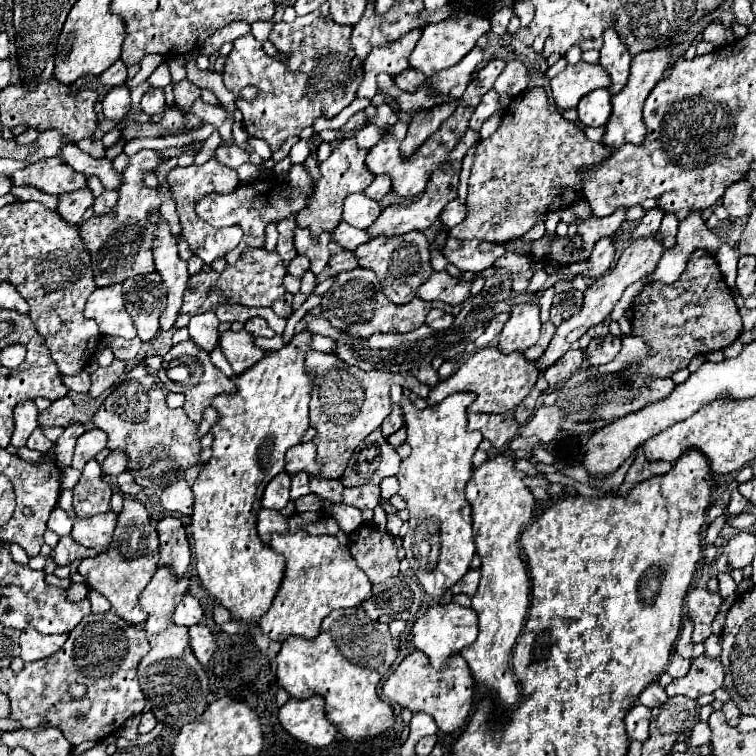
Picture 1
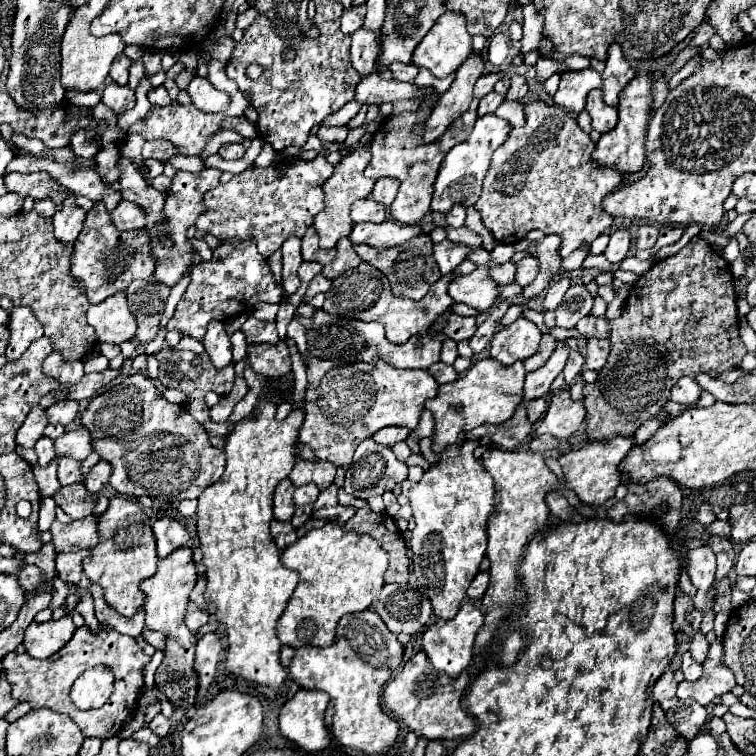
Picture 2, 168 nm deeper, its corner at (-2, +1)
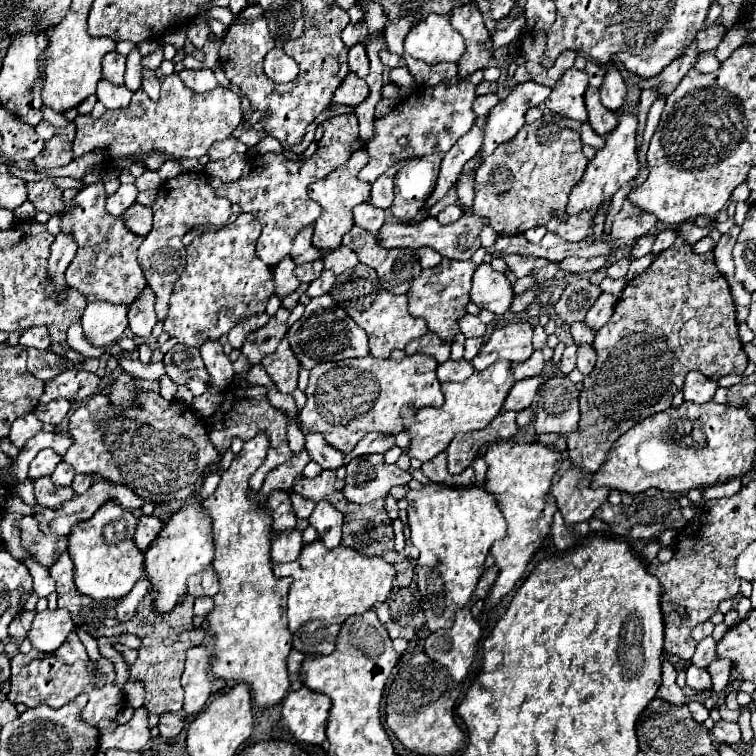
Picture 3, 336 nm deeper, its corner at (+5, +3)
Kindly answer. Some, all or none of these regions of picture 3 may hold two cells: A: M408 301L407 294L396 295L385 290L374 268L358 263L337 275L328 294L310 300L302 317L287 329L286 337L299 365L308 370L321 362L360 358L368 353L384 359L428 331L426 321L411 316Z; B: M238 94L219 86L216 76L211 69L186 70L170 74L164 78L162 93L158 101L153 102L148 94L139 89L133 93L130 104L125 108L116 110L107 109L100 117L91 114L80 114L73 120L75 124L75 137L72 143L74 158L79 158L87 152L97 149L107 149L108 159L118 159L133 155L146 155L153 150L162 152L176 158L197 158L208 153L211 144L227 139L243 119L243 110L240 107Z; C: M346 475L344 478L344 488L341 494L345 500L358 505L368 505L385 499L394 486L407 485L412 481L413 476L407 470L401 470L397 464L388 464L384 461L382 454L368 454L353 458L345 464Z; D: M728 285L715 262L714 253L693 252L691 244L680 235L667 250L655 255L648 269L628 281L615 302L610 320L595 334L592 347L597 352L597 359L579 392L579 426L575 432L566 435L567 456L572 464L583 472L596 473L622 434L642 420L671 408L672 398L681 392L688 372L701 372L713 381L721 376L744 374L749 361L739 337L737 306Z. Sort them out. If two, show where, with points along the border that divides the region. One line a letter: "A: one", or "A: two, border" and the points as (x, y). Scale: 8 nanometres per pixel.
A: two, border (328, 294), (365, 332), (369, 353)
B: two, border (178, 74), (179, 79), (196, 93), (203, 94), (218, 85)
C: one
D: one

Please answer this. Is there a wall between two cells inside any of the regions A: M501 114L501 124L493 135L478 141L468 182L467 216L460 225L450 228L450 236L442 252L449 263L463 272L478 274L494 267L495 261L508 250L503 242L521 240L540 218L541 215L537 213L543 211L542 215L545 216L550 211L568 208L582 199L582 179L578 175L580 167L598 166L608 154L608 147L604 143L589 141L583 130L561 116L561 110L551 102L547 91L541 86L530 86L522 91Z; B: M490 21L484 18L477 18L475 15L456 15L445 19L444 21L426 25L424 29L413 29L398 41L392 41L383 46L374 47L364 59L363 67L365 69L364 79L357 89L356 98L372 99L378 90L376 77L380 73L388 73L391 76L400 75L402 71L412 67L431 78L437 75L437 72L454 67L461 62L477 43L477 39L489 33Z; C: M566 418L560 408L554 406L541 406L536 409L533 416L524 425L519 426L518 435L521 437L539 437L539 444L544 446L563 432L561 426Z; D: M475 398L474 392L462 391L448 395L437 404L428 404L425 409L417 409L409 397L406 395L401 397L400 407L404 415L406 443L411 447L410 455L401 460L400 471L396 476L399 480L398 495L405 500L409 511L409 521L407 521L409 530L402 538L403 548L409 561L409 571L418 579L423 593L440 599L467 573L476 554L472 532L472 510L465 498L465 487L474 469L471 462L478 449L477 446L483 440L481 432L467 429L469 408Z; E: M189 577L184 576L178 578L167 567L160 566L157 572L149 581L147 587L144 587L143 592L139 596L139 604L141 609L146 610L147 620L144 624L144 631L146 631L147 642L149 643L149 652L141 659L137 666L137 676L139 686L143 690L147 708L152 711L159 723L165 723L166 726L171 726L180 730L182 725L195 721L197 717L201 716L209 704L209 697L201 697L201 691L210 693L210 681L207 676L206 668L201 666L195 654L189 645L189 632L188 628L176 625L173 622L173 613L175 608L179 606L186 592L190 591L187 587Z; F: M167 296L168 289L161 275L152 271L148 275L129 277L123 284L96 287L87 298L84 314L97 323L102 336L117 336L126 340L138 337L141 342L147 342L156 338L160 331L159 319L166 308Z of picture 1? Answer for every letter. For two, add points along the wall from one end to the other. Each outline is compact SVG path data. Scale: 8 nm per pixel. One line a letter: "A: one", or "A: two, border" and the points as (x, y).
A: two, border (450, 236), (463, 239), (486, 239), (502, 244)
B: two, border (422, 30), (408, 56), (407, 60), (410, 66)
C: one
D: one
E: one
F: two, border (122, 284), (122, 299), (126, 311), (132, 320), (136, 336)

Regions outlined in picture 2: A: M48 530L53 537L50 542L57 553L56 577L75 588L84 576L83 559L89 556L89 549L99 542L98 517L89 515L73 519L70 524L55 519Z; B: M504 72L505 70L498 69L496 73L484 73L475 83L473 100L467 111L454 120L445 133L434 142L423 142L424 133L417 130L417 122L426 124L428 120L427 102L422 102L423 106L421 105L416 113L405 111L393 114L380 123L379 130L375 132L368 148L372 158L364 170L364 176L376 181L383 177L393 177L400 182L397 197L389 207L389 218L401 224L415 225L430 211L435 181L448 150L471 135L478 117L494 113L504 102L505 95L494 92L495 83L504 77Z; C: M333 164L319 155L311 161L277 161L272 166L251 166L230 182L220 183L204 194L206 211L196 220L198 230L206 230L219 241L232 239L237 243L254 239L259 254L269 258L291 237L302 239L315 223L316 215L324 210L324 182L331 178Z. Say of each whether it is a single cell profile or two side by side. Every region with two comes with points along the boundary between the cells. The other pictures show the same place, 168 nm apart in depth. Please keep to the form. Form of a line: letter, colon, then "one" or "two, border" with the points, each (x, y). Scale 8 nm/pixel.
A: two, border (88, 550), (84, 548), (57, 553)
B: two, border (493, 91), (489, 91), (478, 102), (478, 116)
C: one

